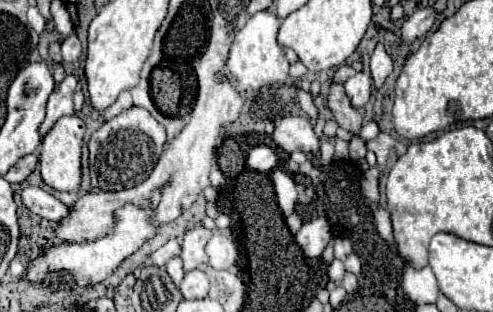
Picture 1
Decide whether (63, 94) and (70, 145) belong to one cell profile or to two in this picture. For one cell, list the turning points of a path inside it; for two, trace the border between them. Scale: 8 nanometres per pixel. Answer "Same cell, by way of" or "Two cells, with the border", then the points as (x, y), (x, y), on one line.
Two cells, with the border (42, 137), (45, 137), (51, 131), (51, 128), (53, 128), (53, 126), (57, 123), (57, 120), (60, 120), (63, 116), (74, 115)

